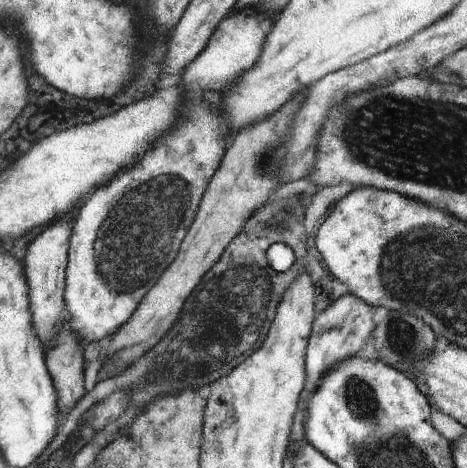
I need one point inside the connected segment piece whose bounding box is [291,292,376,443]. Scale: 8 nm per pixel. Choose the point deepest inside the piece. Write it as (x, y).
(342, 329)

